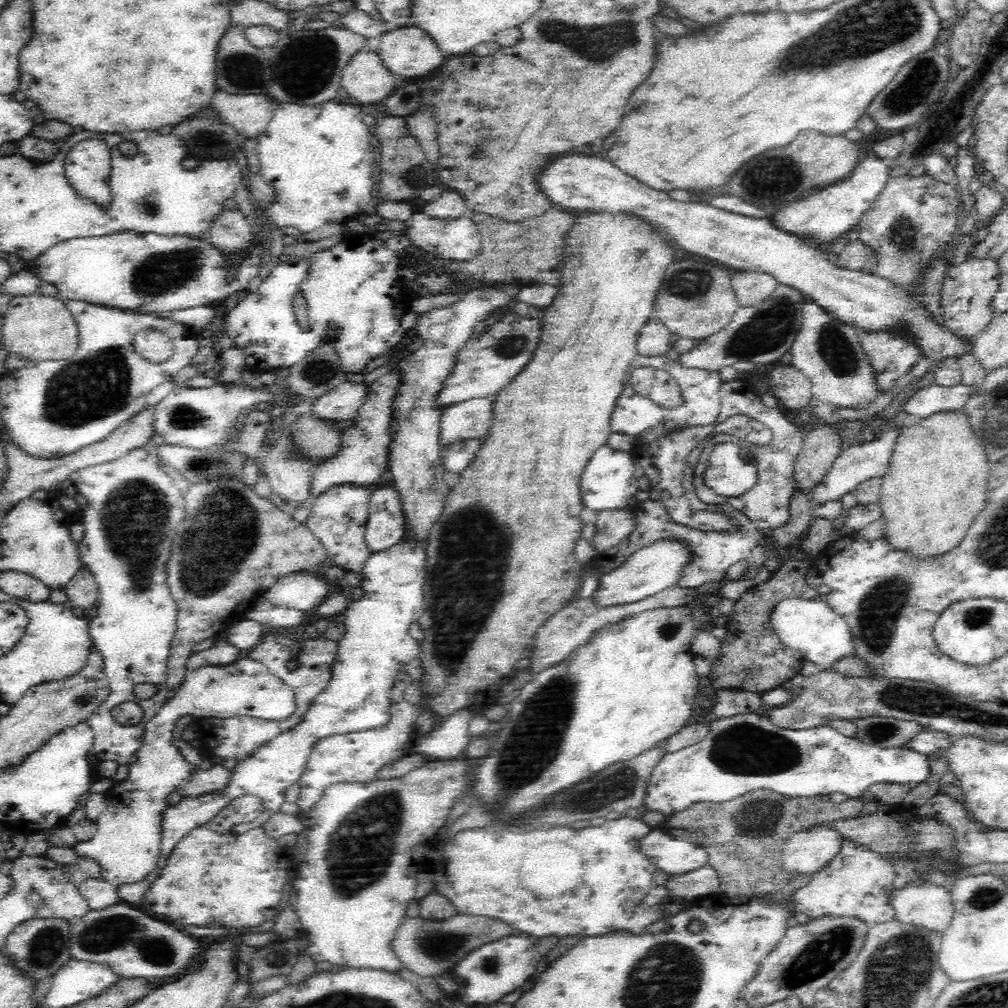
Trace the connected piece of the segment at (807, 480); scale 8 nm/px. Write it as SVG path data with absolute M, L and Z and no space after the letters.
M834 425L811 426L808 434L803 436L803 445L798 453L796 461L796 472L794 480L796 486L806 489L810 492L817 482L820 482L824 475L832 468L836 457L841 453L843 434L840 433L839 427Z

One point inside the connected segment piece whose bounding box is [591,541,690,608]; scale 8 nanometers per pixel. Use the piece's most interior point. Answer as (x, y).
(658, 566)

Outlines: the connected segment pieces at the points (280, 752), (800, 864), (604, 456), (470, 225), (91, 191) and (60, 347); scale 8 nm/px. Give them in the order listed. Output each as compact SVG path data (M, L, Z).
M403 538L388 551L371 554L361 572L363 597L352 601L344 611L345 633L338 641L332 680L312 699L298 724L283 730L278 736L262 743L254 752L239 760L224 788L198 796L183 796L178 804L169 804L161 812L160 860L154 867L154 872L148 874L142 882L118 885L120 898L128 902L140 902L144 892L160 874L160 868L164 868L172 848L178 841L188 832L210 822L235 798L244 795L259 796L264 810L253 822L234 826L233 833L242 834L252 828L262 827L270 816L280 812L287 788L301 777L318 740L378 728L389 721L389 692L394 680L397 674L404 670L404 666L418 658L421 652L420 640L412 638L408 630L415 612L424 607L422 588L426 580L426 544L408 543Z
M831 822L818 823L792 834L780 859L788 871L795 872L794 878L811 878L840 852L844 838Z
M607 444L597 448L580 477L579 488L583 508L600 512L600 510L614 510L628 506L628 500L639 490L636 480L638 476L629 451L612 449Z
M415 213L410 220L405 221L405 224L404 234L409 238L410 244L419 249L422 248L424 252L455 261L470 260L480 252L481 234L468 214L453 219L444 219Z
M82 137L80 142L77 142L67 152L64 168L66 180L73 186L75 194L94 200L98 206L108 206L112 202L109 187L109 175L111 172L110 150L102 140Z
M40 292L10 299L3 314L2 341L6 351L30 361L70 360L80 345L78 323L67 304Z

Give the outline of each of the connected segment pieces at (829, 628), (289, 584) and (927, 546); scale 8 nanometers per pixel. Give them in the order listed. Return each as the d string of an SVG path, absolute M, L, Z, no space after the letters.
M784 599L777 603L770 614L770 624L789 650L798 651L801 657L810 659L823 671L833 670L836 663L855 652L850 625L833 612L826 601Z
M298 573L284 576L264 596L273 604L305 612L322 604L328 592L330 590L322 574Z
M963 409L935 412L922 417L918 424L900 425L891 450L888 468L882 475L883 484L879 503L888 521L886 536L898 549L907 549L917 557L938 556L950 552L966 536L972 521L987 503L987 482L991 462L983 440L972 428L970 415Z

